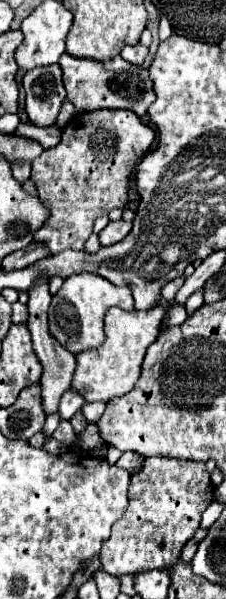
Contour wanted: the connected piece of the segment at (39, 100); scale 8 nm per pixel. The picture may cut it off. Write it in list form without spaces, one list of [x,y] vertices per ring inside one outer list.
[[[59,64],[33,68],[25,72],[23,88],[25,88],[25,112],[29,122],[41,128],[53,126],[67,98],[67,92],[61,82]]]

